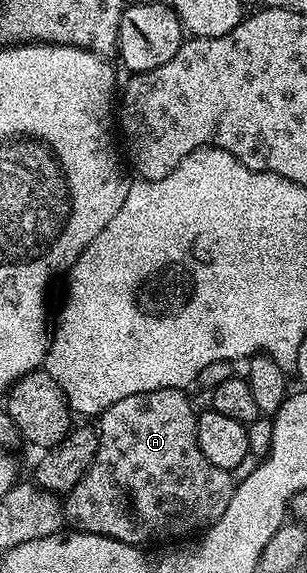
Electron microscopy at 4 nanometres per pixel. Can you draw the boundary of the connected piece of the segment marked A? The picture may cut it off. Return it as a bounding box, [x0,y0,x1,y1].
[64,387,233,545]

